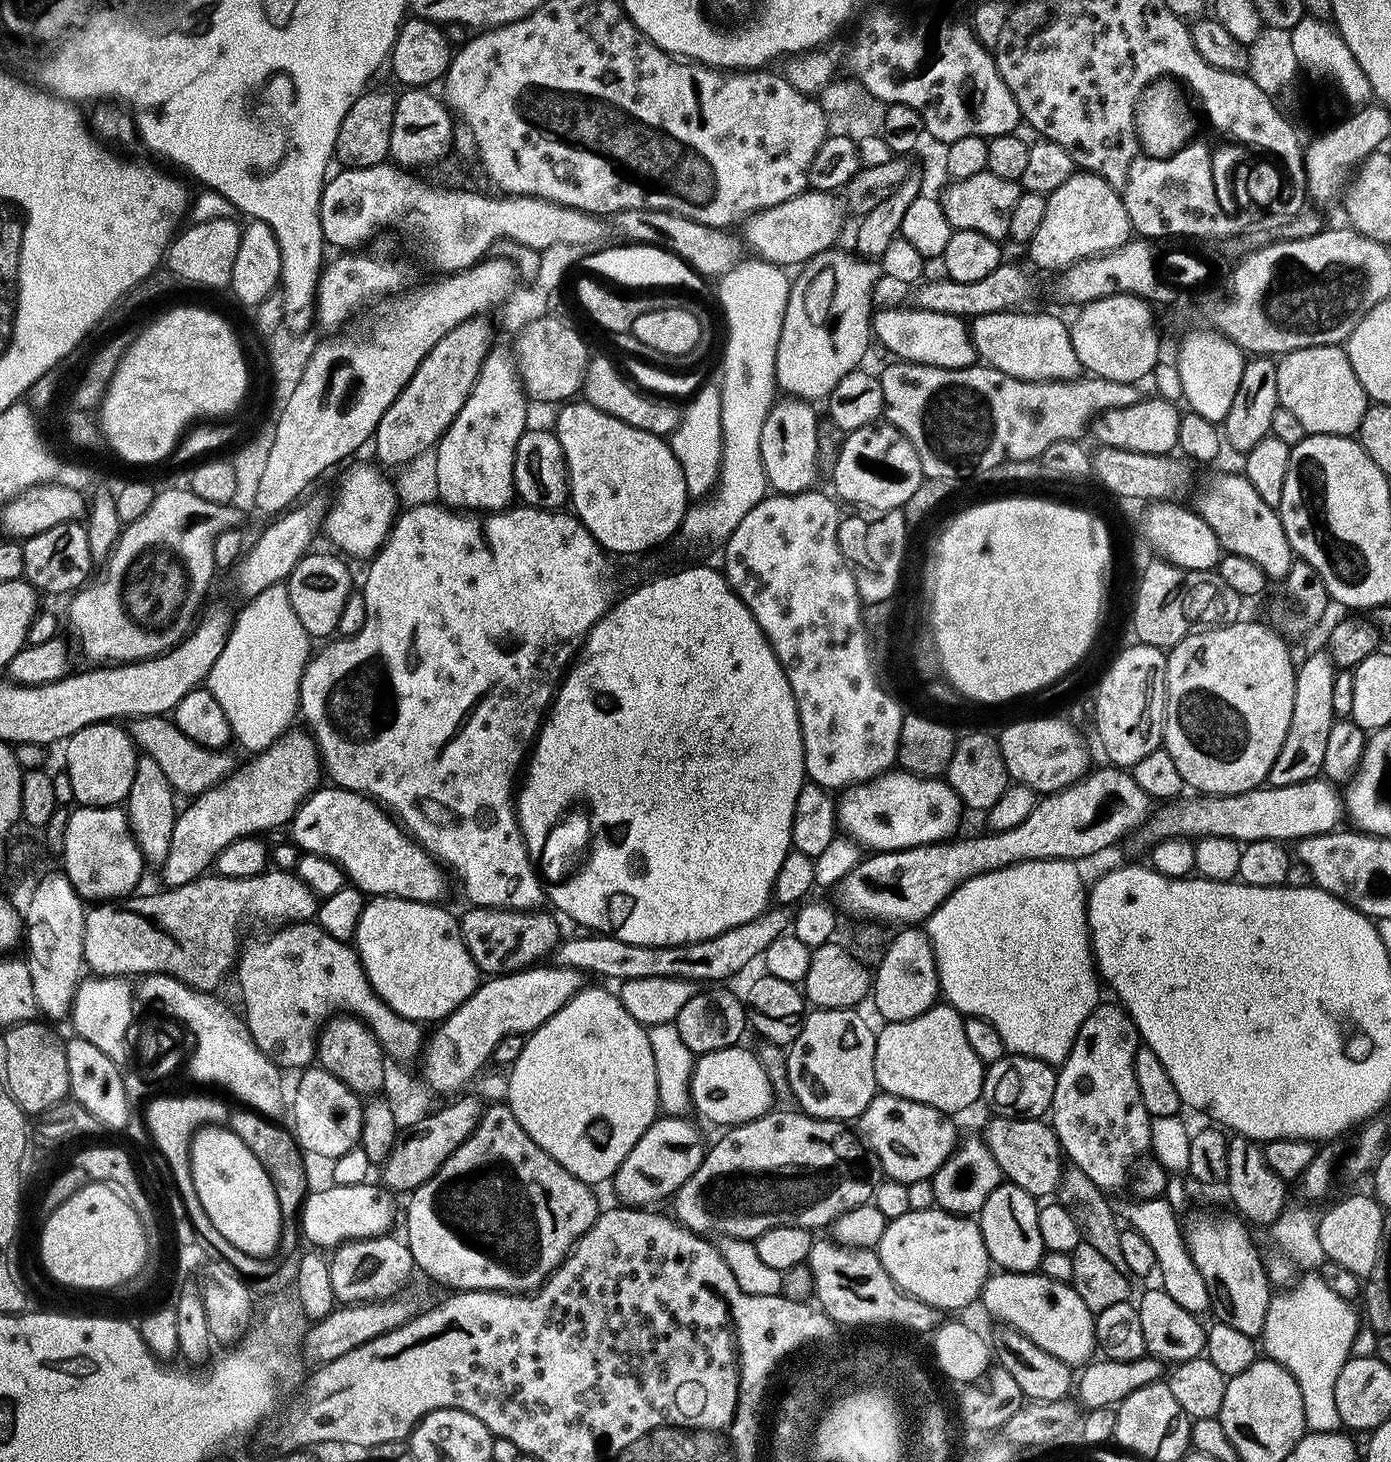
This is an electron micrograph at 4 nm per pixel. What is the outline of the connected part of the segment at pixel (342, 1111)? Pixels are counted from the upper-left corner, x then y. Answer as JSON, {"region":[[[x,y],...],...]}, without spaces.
{"region":[[[319,1066],[301,1071],[294,1096],[290,1098],[293,1135],[305,1153],[317,1153],[336,1160],[359,1145],[363,1126],[364,1104],[359,1095],[344,1082]]]}

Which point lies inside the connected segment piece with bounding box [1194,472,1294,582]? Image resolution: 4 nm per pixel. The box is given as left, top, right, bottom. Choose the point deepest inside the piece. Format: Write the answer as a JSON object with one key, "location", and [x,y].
{"location":[1244,525]}

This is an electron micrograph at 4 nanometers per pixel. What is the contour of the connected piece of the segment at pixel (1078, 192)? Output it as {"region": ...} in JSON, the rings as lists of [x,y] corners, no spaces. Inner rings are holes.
{"region":[[[1073,172],[1071,178],[1062,182],[1062,186],[1058,186],[1058,190],[1051,192],[1047,198],[1042,226],[1038,226],[1026,248],[1029,258],[1040,268],[1066,269],[1079,260],[1121,248],[1133,235],[1122,198],[1118,198],[1110,182],[1093,172]]]}

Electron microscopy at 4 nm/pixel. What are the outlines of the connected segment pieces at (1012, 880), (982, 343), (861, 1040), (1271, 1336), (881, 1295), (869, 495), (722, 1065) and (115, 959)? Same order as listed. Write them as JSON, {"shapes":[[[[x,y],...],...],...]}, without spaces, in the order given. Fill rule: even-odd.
{"shapes":[[[[1023,860],[993,872],[982,872],[971,876],[965,884],[959,884],[926,921],[926,931],[934,950],[943,999],[964,1016],[980,1016],[990,1022],[998,1030],[998,1034],[1002,1034],[1002,1042],[1009,1053],[1033,1056],[1053,1066],[1064,1063],[1074,1046],[1074,1038],[1078,1038],[1078,1030],[1091,1021],[1092,1011],[1102,1000],[1102,981],[1098,975],[1096,961],[1092,958],[1092,938],[1088,934],[1086,880],[1084,884],[1083,878],[1080,877],[1080,867],[1075,860]]],[[[1009,310],[973,316],[970,320],[972,344],[976,355],[985,365],[1001,371],[1005,376],[1022,380],[1074,380],[1081,375],[1078,354],[1074,354],[1072,333],[1067,323],[1063,324],[1048,312],[1024,312],[1028,310]]],[[[818,1008],[809,1011],[804,1017],[804,1025],[798,1034],[798,1038],[794,1038],[794,1042],[787,1049],[788,1052],[788,1084],[792,1087],[792,1096],[797,1100],[799,1111],[804,1112],[807,1116],[820,1120],[837,1120],[839,1122],[847,1122],[846,1120],[855,1121],[861,1114],[862,1110],[866,1110],[866,1106],[870,1106],[870,1102],[878,1095],[878,1085],[876,1083],[876,1075],[874,1074],[874,1050],[876,1049],[876,1032],[871,1028],[862,1017],[859,1016],[856,1008]]],[[[1304,1274],[1291,1286],[1277,1291],[1266,1310],[1266,1322],[1262,1333],[1263,1355],[1281,1364],[1298,1382],[1298,1390],[1302,1390],[1304,1426],[1310,1432],[1340,1432],[1342,1428],[1338,1418],[1338,1406],[1334,1406],[1334,1382],[1338,1382],[1338,1374],[1342,1374],[1342,1366],[1349,1356],[1353,1355],[1352,1342],[1358,1331],[1356,1312],[1348,1304],[1351,1304],[1349,1297],[1340,1296],[1334,1290],[1330,1290],[1323,1276]]],[[[816,1238],[812,1242],[806,1268],[812,1271],[812,1288],[816,1291],[817,1300],[815,1303],[832,1319],[833,1325],[845,1324],[848,1328],[860,1328],[863,1324],[893,1324],[908,1332],[930,1334],[942,1323],[941,1309],[896,1287],[890,1274],[886,1274],[880,1255],[871,1247],[848,1247],[832,1238]]],[[[877,422],[858,426],[858,430],[847,433],[843,439],[844,445],[832,468],[832,484],[841,501],[861,504],[864,508],[873,508],[873,513],[883,514],[903,509],[904,504],[910,502],[914,490],[924,484],[926,477],[914,446],[894,425]]],[[[737,1046],[734,1048],[723,1048],[722,1050],[714,1050],[713,1052],[705,1052],[695,1057],[692,1065],[692,1080],[688,1083],[688,1095],[690,1104],[693,1109],[697,1108],[706,1119],[712,1124],[748,1124],[751,1120],[759,1121],[773,1107],[772,1104],[772,1080],[768,1077],[768,1072],[764,1069],[764,1064],[745,1046]]],[[[269,870],[248,880],[205,874],[181,888],[159,891],[152,896],[152,920],[132,908],[119,908],[116,902],[100,902],[87,909],[84,958],[89,973],[125,978],[166,974],[199,992],[215,993],[238,959],[240,923],[247,912],[272,924],[268,926],[317,919],[316,893],[292,870]]]]}

